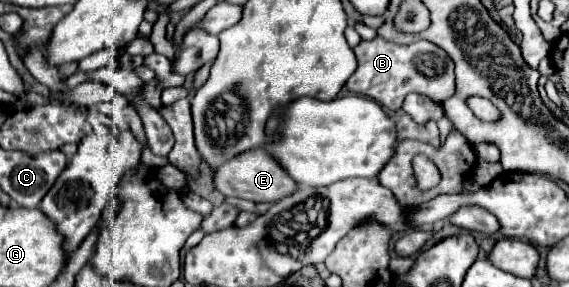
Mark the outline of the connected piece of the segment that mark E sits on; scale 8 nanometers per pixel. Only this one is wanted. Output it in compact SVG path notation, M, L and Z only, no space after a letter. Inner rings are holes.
M265 148L239 154L231 162L225 162L221 168L217 168L213 174L215 174L215 184L219 192L223 192L225 196L245 198L253 202L279 202L281 198L291 196L299 188L297 182L285 172L285 168Z

